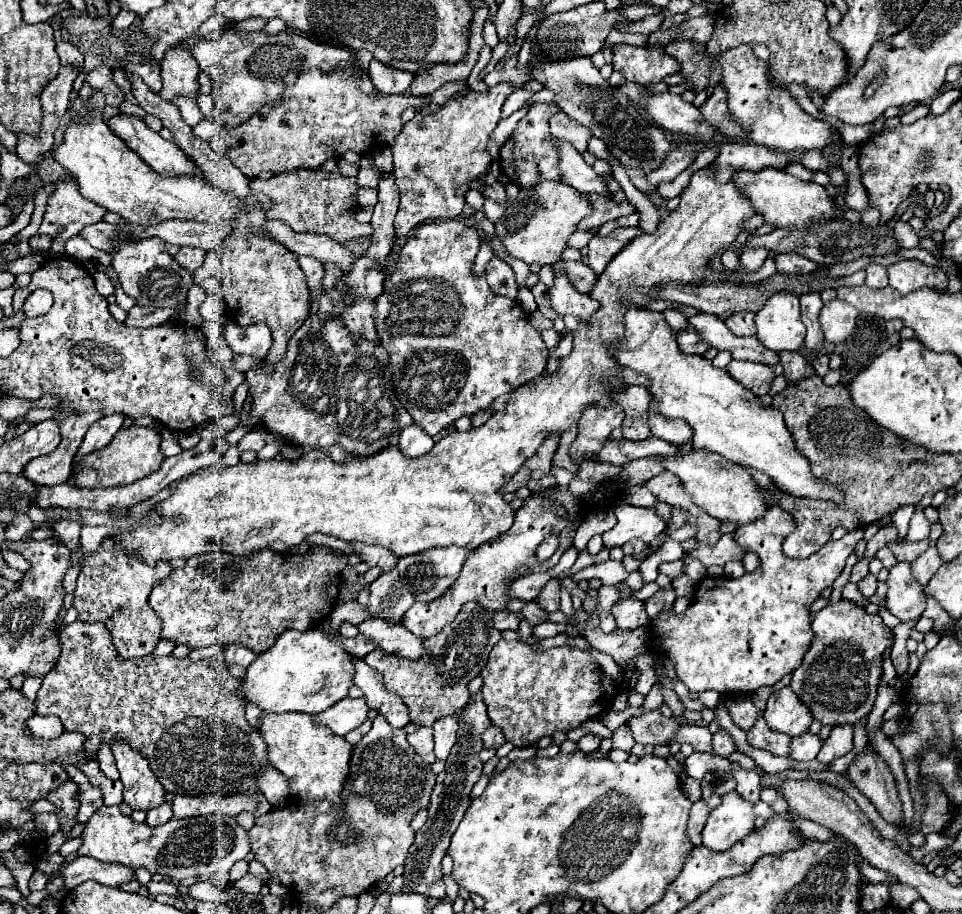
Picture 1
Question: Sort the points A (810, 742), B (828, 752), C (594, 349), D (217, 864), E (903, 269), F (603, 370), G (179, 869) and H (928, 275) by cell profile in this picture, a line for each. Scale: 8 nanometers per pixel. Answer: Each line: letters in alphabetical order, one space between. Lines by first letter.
A
B
C F
D G
E H

